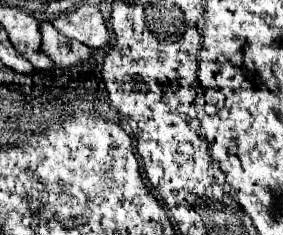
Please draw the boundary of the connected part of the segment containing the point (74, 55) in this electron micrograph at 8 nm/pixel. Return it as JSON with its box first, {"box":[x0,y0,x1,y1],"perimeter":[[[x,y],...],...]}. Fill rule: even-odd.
{"box":[40,22,92,68],"perimeter":[[[40,22],[40,34],[42,34],[40,48],[54,62],[56,68],[70,68],[92,58],[92,50],[88,50],[86,44],[60,36],[60,32],[56,32],[50,22]]]}

